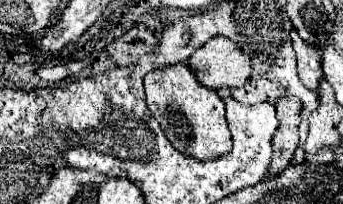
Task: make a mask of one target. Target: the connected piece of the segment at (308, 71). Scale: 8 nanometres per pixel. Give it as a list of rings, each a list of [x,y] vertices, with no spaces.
[[[294,29],[290,33],[290,37],[292,37],[292,45],[296,51],[296,59],[298,59],[298,77],[310,91],[314,91],[322,79],[322,69],[320,69],[322,53],[318,47],[300,39]]]

